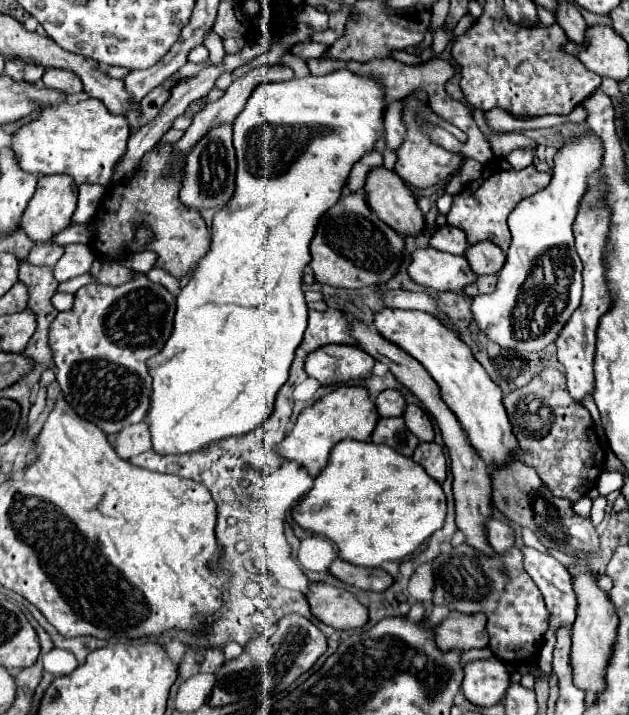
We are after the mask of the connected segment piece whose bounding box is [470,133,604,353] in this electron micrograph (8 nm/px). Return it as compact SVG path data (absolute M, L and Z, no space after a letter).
M572 135L554 155L552 181L542 191L520 201L510 213L508 227L512 243L506 263L498 271L496 289L472 299L472 317L480 331L502 349L542 351L562 331L582 297L582 261L574 247L572 223L582 195L588 189L588 177L602 165L604 143L598 135Z

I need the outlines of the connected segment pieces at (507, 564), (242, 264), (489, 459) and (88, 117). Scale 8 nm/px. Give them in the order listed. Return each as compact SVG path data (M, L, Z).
M462 543L458 547L448 547L432 561L436 581L432 603L468 615L484 613L488 621L486 631L490 635L488 649L496 659L514 667L536 663L550 617L536 583L522 567L522 559L518 547L512 547L504 555L486 557L474 547Z
M340 69L340 71L328 73L328 75L324 75L324 77L308 75L308 77L304 77L304 79L290 79L290 81L282 81L282 83L262 83L262 85L260 85L260 87L256 87L256 89L254 89L254 93L250 95L250 99L248 99L248 103L246 103L244 111L234 119L232 129L234 129L234 147L236 147L236 159L238 159L236 191L234 191L234 197L230 199L230 203L228 203L222 211L216 211L214 221L212 221L212 229L210 229L210 231L212 231L210 249L208 249L208 253L198 261L196 269L194 269L194 271L192 271L192 275L190 275L188 285L186 285L186 287L182 287L182 289L180 289L180 293L178 293L178 297L176 297L174 329L172 329L172 333L170 333L168 341L164 343L162 351L148 359L148 371L150 371L150 375L152 375L152 395L150 395L150 409L148 409L148 413L146 413L146 423L148 423L148 429L150 429L152 449L154 449L158 455L184 455L184 453L194 453L194 451L206 449L208 445L212 445L212 443L216 443L216 441L220 441L220 439L226 439L226 437L242 437L242 435L246 435L246 433L254 431L256 427L264 425L264 421L270 417L270 413L272 413L272 409L274 409L276 393L278 393L278 391L280 391L280 387L288 381L288 369L290 369L290 365L292 365L294 351L296 351L296 347L300 345L302 335L304 335L304 329L306 329L306 325L308 325L308 307L306 307L304 291L302 291L302 273L304 273L304 269L306 269L306 265L308 265L308 261L310 261L310 241L312 241L314 231L316 231L316 221L320 219L320 215L324 215L324 211L328 211L328 209L330 209L332 205L336 205L336 201L340 199L340 191L342 191L342 187L344 187L344 183L346 183L346 177L348 177L348 173L350 173L352 165L354 165L362 155L366 155L366 153L374 151L374 143L376 143L376 139L380 137L380 133L384 131L384 121L382 121L382 117L384 117L384 97L380 99L380 85L376 85L376 81L368 81L368 79L364 79L364 77L356 77L354 73L348 73L346 69Z
M382 309L374 313L374 325L384 339L420 361L424 369L434 377L444 403L448 403L452 413L458 417L470 437L470 443L488 465L504 465L508 459L512 459L516 439L502 405L502 391L484 373L484 367L472 357L472 351L460 337L456 337L430 313L412 309Z
M94 97L86 101L42 107L40 115L12 133L10 149L22 169L38 176L66 174L76 185L100 183L108 185L112 165L124 155L130 137L130 125L124 115L112 115L108 107Z

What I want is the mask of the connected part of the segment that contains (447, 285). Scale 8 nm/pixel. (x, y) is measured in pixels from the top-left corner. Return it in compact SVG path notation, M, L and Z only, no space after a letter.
M432 247L412 253L408 275L414 283L436 291L462 291L476 281L466 257L448 255Z

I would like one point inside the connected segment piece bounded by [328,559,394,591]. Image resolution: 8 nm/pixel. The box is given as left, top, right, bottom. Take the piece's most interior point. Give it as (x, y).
(366, 579)

